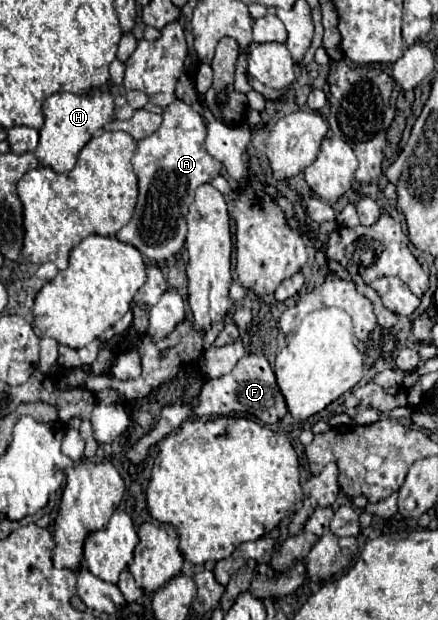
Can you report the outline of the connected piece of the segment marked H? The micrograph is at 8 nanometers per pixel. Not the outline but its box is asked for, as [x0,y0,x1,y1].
[34,89,114,173]

